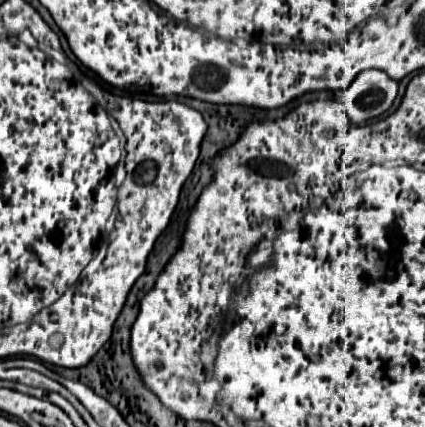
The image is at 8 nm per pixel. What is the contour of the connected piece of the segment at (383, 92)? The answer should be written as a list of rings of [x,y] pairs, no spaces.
[[[361,71],[343,91],[341,103],[353,123],[363,123],[385,113],[395,97],[397,83],[385,71]]]

